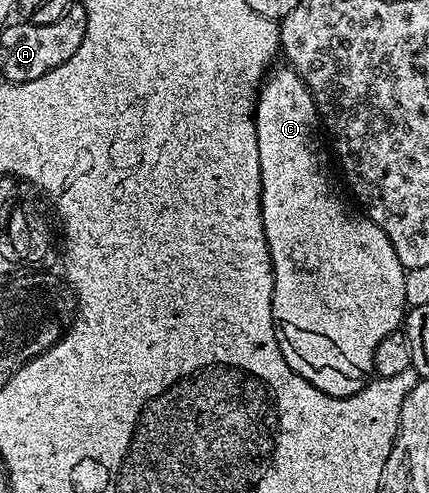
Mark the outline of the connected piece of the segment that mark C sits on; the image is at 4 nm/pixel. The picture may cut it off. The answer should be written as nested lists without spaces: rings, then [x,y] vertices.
[[[290,66],[282,67],[279,69],[276,67],[262,81],[255,102],[255,133],[257,134],[257,154],[261,166],[261,218],[263,219],[263,229],[271,255],[271,269],[275,275],[273,290],[271,291],[271,313],[275,319],[275,337],[281,346],[281,354],[285,358],[285,362],[289,362],[291,369],[297,374],[301,374],[301,378],[305,378],[310,384],[317,386],[317,390],[321,390],[330,396],[351,396],[352,393],[359,392],[363,388],[369,373],[372,371],[373,354],[377,348],[377,342],[388,336],[390,332],[396,331],[405,319],[405,305],[407,304],[405,270],[401,266],[389,238],[385,238],[382,230],[366,214],[362,211],[354,212],[339,197],[339,192],[335,189],[330,174],[322,168],[323,152],[319,149],[320,133],[317,131],[321,124],[321,117],[319,111],[315,108],[311,91]]]

